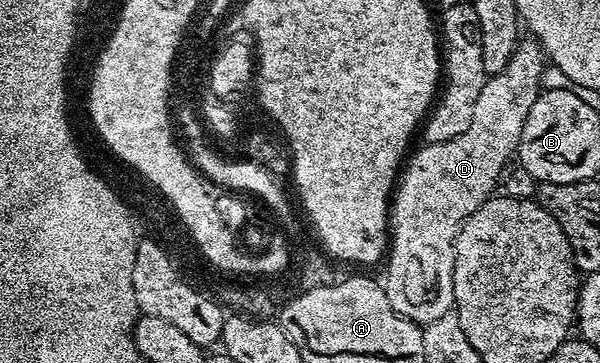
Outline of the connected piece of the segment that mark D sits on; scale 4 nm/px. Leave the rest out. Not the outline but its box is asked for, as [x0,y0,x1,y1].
[383,42,547,325]

